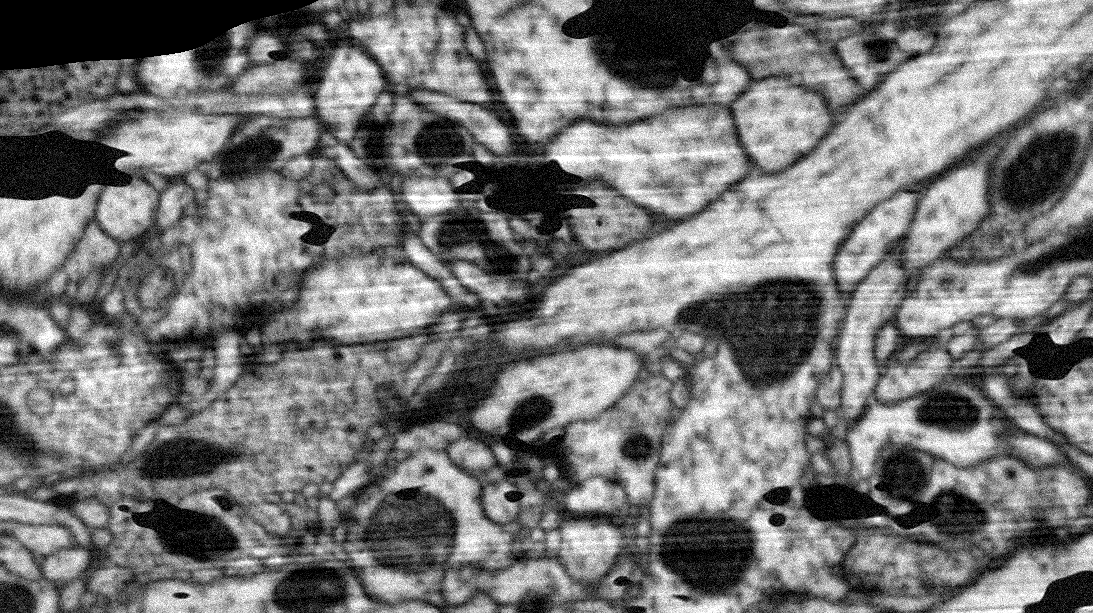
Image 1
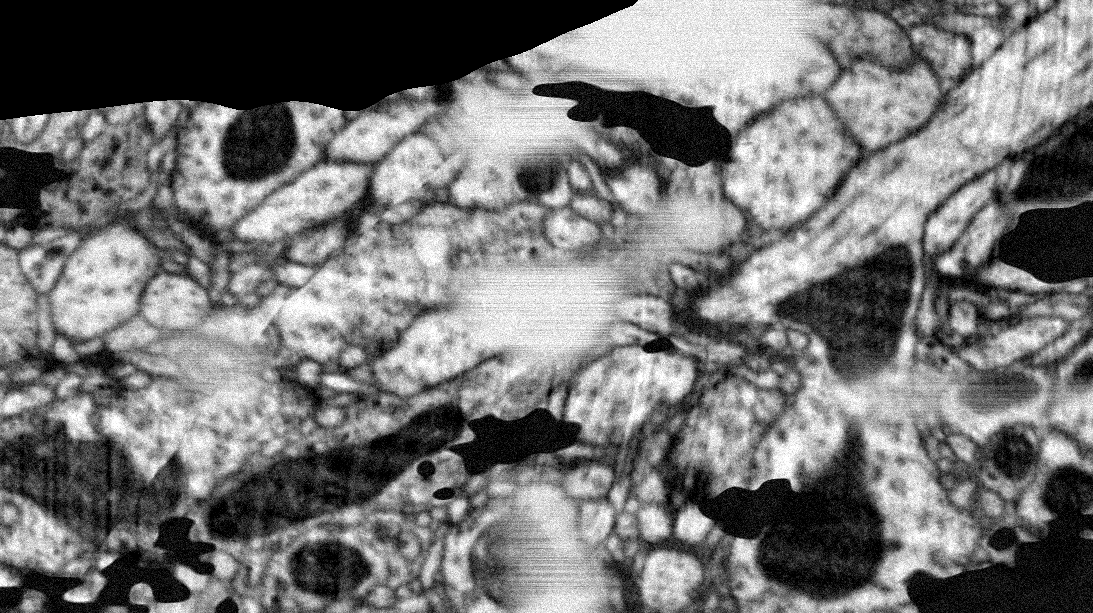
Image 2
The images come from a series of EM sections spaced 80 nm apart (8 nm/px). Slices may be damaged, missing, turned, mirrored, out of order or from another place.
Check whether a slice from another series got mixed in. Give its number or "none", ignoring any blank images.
none

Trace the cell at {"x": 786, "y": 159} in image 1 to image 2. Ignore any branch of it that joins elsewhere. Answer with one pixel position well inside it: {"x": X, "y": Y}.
{"x": 883, "y": 106}

